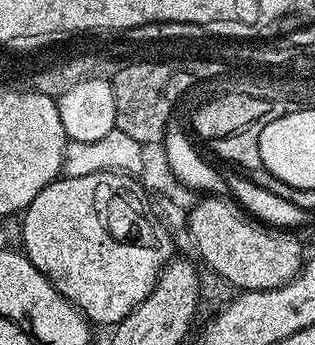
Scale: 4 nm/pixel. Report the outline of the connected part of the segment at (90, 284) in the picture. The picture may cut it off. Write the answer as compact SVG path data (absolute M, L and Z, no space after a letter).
M98 171L85 177L55 179L22 212L23 244L27 260L92 324L120 323L153 289L157 277L173 258L171 232L143 204L145 188L136 176L122 171Z

